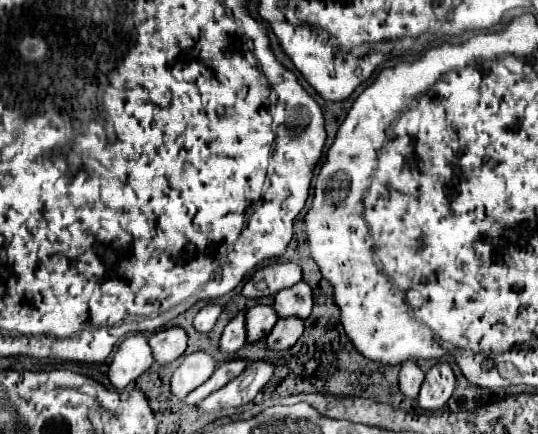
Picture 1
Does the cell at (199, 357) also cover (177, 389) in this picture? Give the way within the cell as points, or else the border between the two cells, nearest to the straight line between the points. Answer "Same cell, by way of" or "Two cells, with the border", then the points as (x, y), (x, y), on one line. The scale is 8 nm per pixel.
Same cell, by way of (188, 376)

